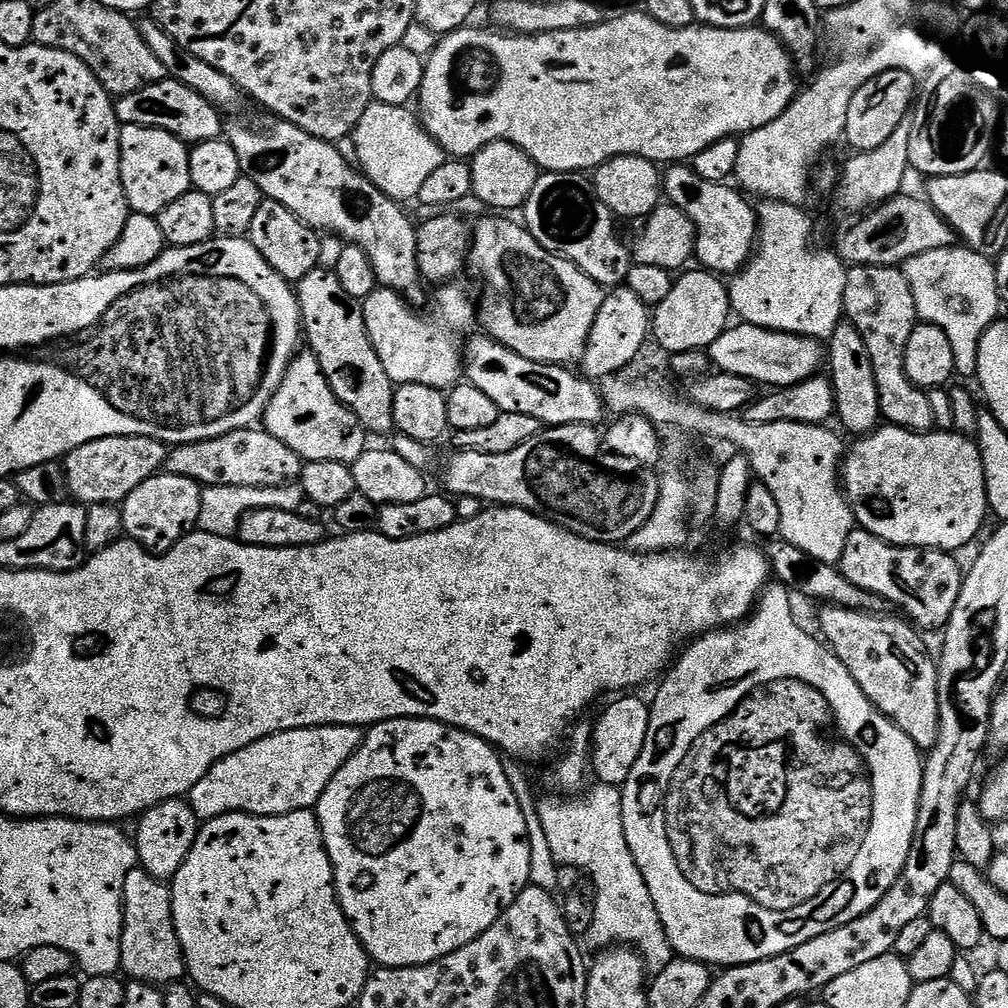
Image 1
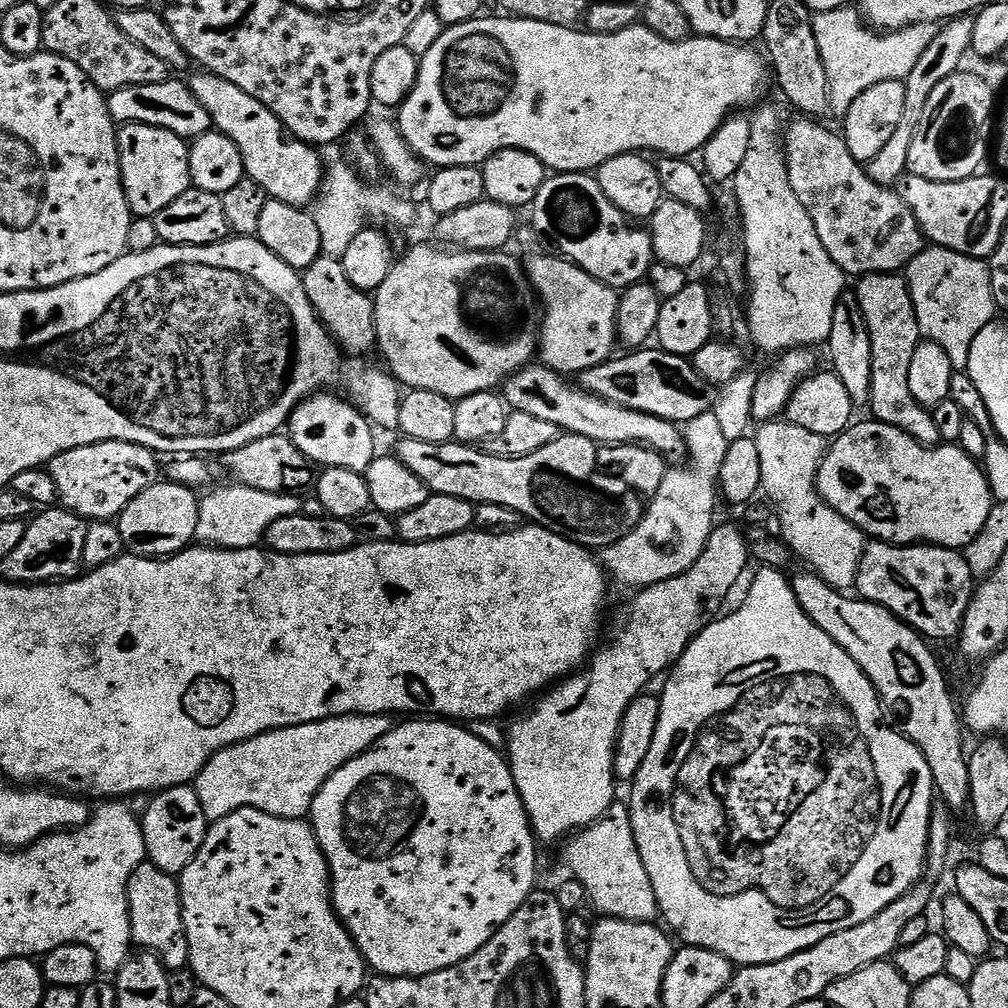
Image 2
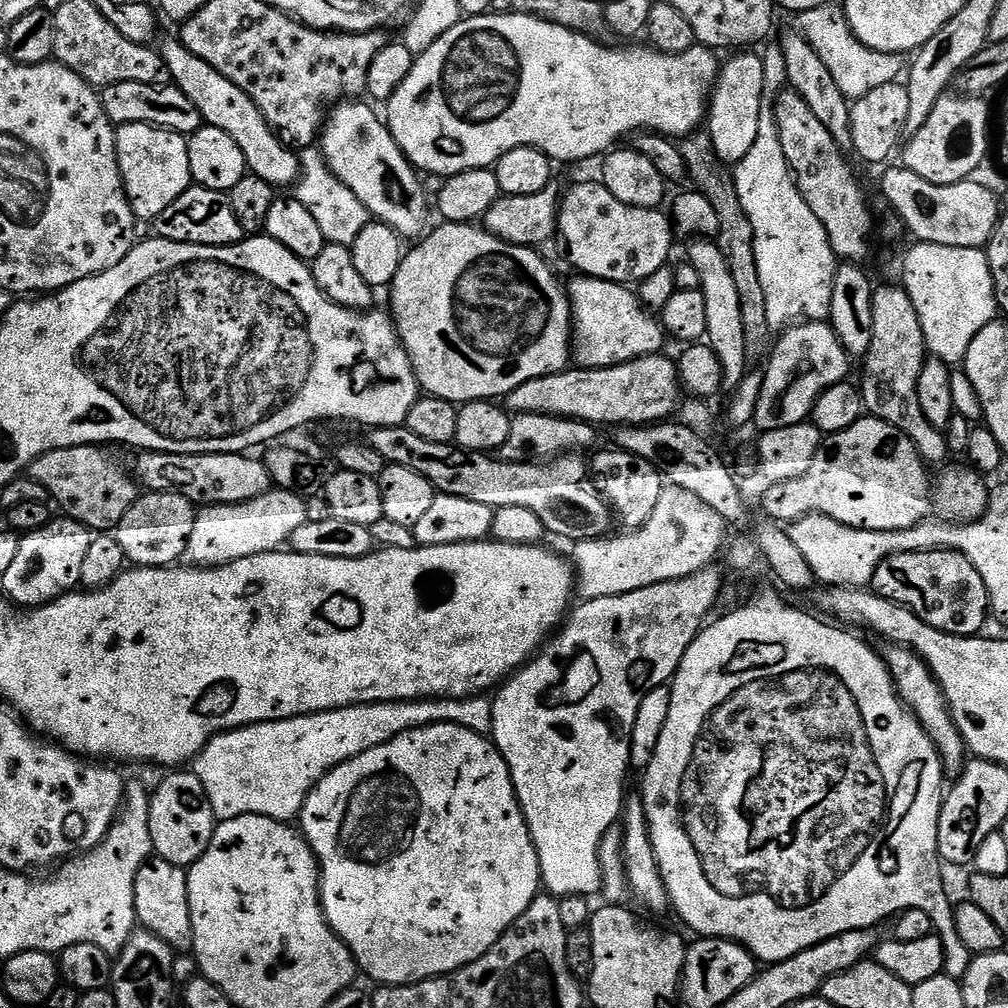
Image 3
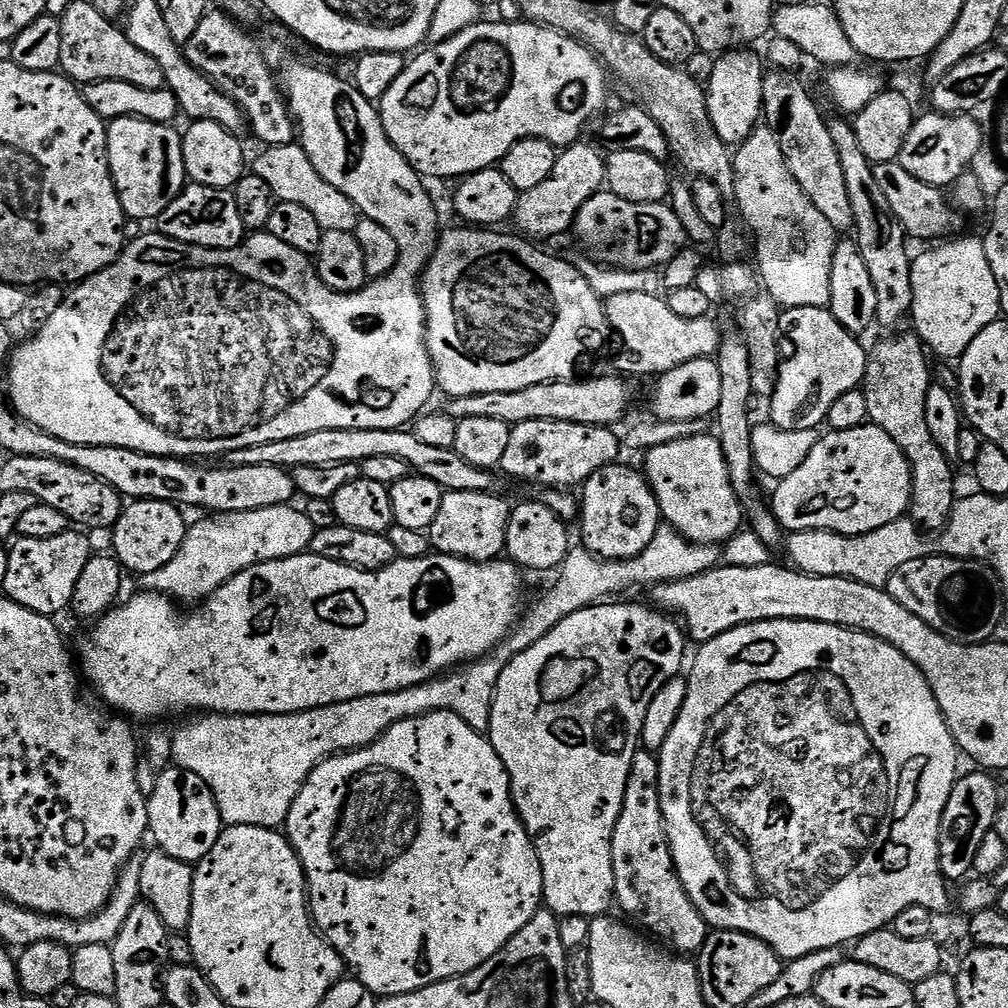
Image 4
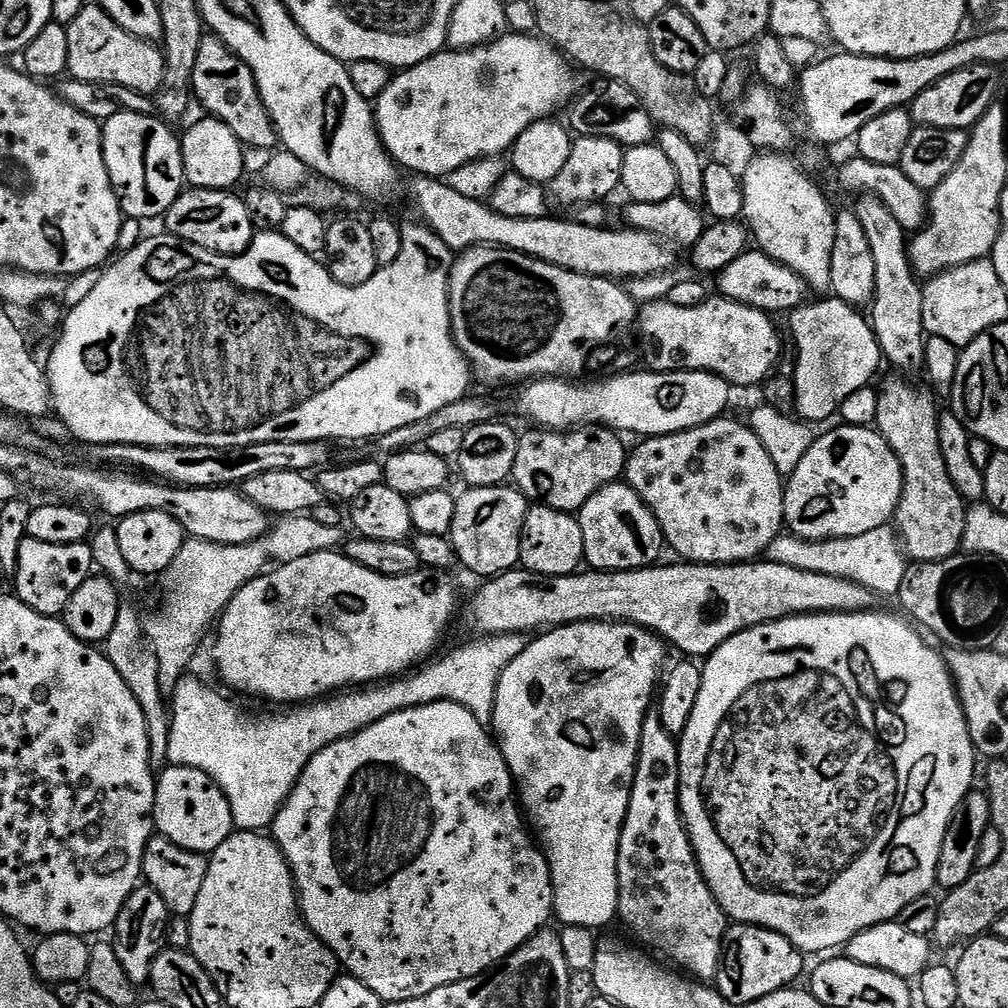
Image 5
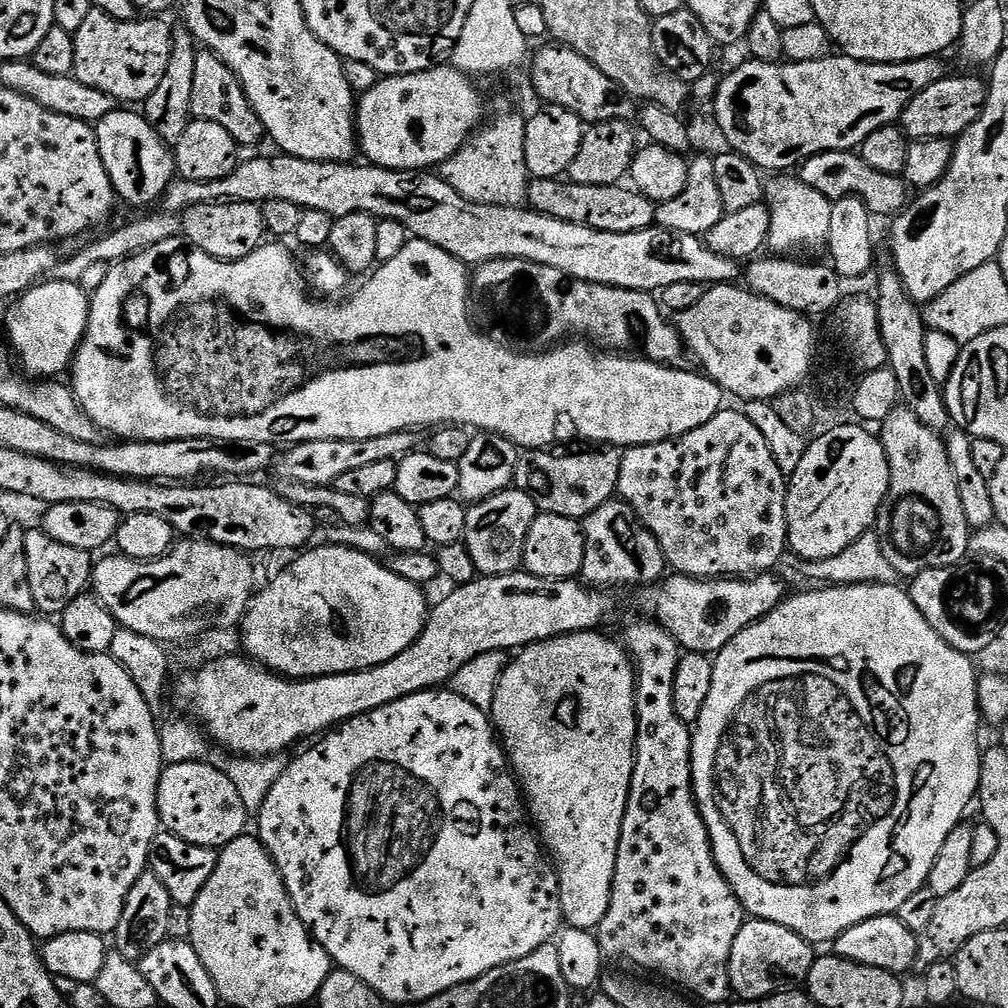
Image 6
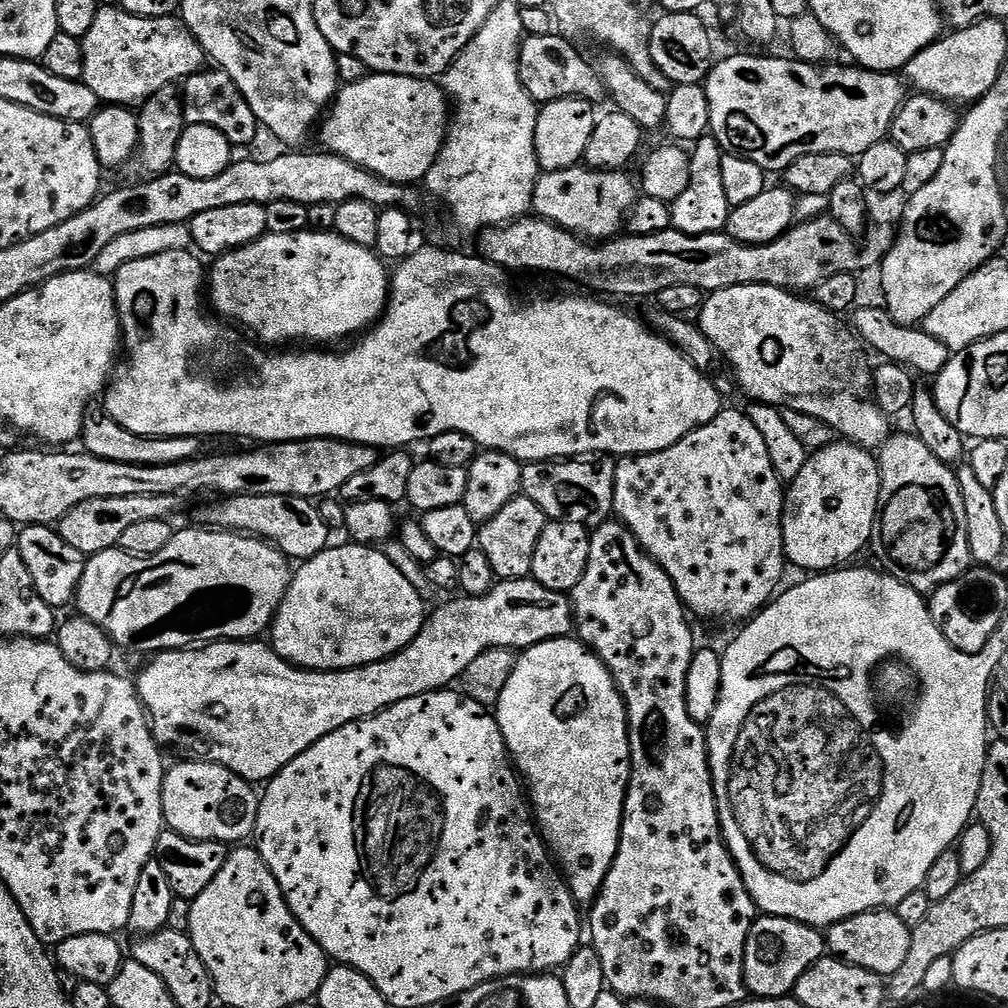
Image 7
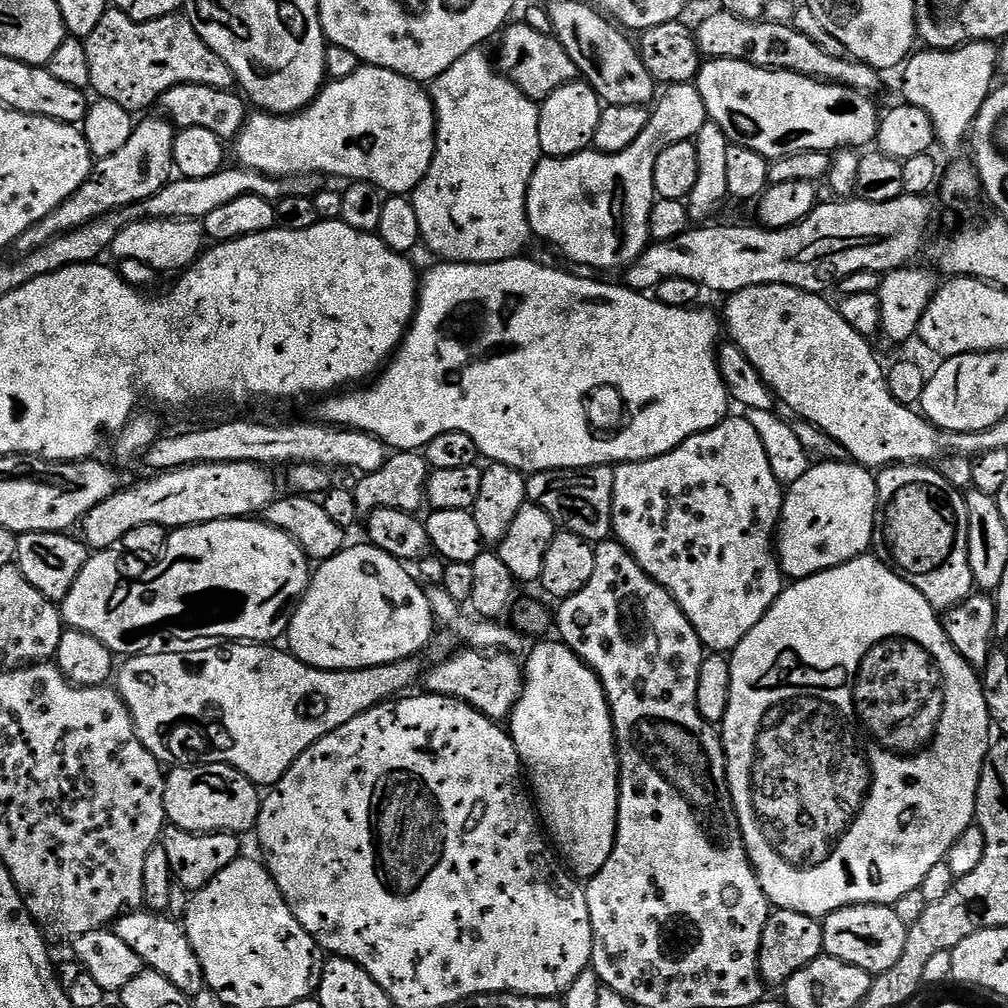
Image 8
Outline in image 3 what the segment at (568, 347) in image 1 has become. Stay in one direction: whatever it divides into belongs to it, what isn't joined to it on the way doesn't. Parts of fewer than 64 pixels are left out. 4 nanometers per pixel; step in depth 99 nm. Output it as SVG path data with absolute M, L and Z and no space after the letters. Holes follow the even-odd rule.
M583 274L567 285L568 300L572 303L574 329L574 360L582 368L609 368L625 364L661 351L666 333L657 317L640 303L631 287L596 280Z

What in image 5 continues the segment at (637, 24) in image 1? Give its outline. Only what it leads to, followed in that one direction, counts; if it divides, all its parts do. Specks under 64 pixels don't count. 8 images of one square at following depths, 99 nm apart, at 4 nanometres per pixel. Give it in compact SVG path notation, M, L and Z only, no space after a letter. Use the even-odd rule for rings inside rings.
M500 34L488 44L480 44L477 48L445 50L436 56L431 56L429 60L418 66L405 68L399 74L393 75L386 90L374 104L376 129L380 132L380 140L384 144L384 149L388 151L388 155L401 169L409 168L412 174L421 176L447 178L451 172L472 163L474 160L483 160L485 156L499 157L501 154L507 153L511 149L512 143L522 134L522 130L526 130L536 120L549 119L555 108L562 107L561 109L563 109L574 96L572 76L568 73L568 68L570 69L569 61L553 45L532 34Z

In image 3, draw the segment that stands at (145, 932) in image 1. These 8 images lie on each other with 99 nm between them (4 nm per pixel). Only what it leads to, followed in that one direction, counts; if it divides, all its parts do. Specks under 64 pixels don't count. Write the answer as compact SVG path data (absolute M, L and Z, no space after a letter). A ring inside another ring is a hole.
M155 854L149 856L138 870L138 878L134 878L134 910L136 923L143 931L153 932L177 953L192 952L194 926L190 922L188 874L185 869L174 866L174 862L166 862Z

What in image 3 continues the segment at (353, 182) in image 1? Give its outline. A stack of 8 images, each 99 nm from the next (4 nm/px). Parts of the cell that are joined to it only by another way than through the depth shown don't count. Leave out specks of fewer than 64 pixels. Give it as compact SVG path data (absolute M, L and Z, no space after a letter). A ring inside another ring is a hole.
M175 35L162 40L159 41L158 51L170 70L172 84L182 90L182 94L186 94L194 106L198 106L201 121L207 127L226 130L226 134L234 138L238 150L242 150L242 158L246 158L251 175L270 182L277 190L284 190L287 184L295 185L300 176L299 155L276 137L272 125L265 122L264 115L258 106L254 106L252 99L238 90L234 82L222 78L222 74L218 74L210 62L202 62L202 58L190 54L190 50L186 50L186 46Z

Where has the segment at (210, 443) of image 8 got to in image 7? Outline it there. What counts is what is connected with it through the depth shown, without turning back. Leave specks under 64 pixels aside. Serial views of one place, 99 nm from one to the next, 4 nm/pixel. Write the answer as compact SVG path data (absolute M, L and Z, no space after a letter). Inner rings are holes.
M100 406L89 407L84 413L83 440L82 448L88 455L134 466L170 466L192 460L202 452L199 436L139 436L118 426L118 422L114 422L114 418L110 418L110 414Z

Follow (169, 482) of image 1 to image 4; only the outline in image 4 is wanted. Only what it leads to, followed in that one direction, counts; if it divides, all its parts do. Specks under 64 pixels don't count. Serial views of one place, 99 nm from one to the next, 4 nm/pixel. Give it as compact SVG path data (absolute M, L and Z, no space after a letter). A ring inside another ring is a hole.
M165 500L131 501L121 511L118 522L110 532L111 551L120 561L121 569L129 573L137 572L141 577L154 570L162 570L162 566L166 566L166 562L170 562L174 554L178 554L178 546L182 546L184 541L186 523L184 524L183 514L185 515L177 505Z

